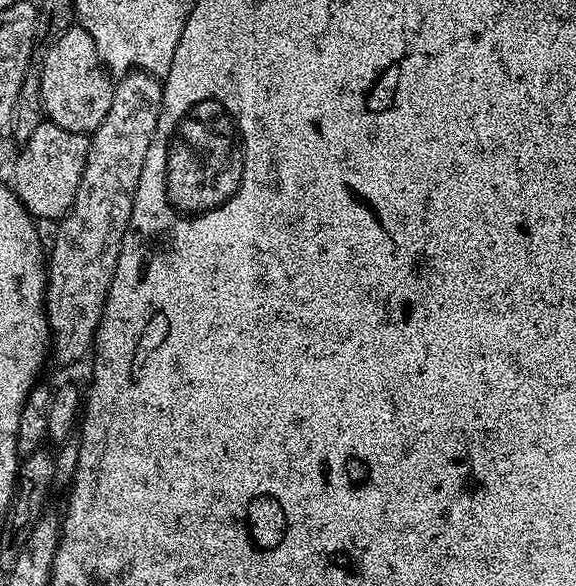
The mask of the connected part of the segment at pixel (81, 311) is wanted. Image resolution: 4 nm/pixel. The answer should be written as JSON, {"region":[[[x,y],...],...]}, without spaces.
{"region":[[[131,71],[114,85],[112,107],[104,115],[104,123],[90,137],[88,159],[84,163],[84,175],[76,191],[76,199],[66,216],[57,222],[54,246],[48,249],[46,270],[46,321],[50,325],[52,357],[62,365],[70,365],[89,354],[94,347],[94,336],[108,299],[108,287],[112,287],[112,275],[120,259],[120,247],[124,243],[124,231],[128,219],[132,219],[134,196],[140,183],[140,171],[148,155],[148,147],[154,138],[158,116],[162,110],[162,81],[150,73]]]}

